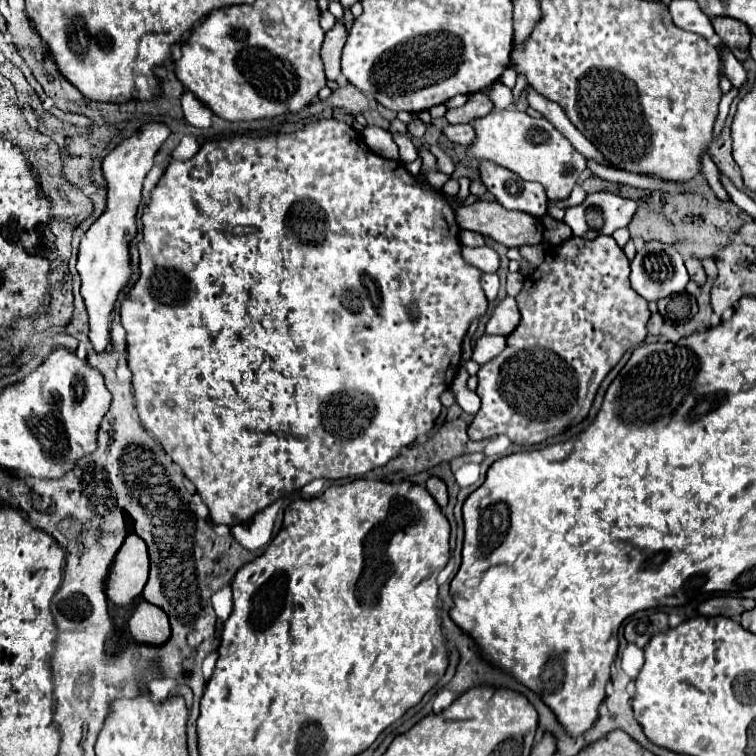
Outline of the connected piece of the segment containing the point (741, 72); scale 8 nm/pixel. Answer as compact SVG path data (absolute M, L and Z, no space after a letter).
M723 47L723 55L721 55L721 61L723 61L723 67L721 67L721 73L733 83L733 87L741 87L747 79L745 75L745 69L743 65L729 53L729 49Z

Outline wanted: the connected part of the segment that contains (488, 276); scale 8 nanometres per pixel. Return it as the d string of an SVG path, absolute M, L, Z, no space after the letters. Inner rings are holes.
M485 273L481 277L481 285L483 285L483 291L485 291L487 299L495 301L497 293L499 293L499 277L495 273Z

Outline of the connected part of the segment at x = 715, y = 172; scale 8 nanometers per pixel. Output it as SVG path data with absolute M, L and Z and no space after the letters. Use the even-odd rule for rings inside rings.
M705 151L703 157L701 157L701 171L705 173L705 177L707 177L713 193L715 193L719 199L729 199L729 195L725 193L725 189L723 189L723 185L721 185L721 181L719 181L719 169L717 169L717 165L711 161L711 157L709 157L707 151Z

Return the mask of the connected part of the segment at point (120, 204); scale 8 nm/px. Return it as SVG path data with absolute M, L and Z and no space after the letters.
M149 121L141 125L141 129L123 139L109 155L103 159L103 177L107 181L107 205L103 215L87 229L85 237L81 239L79 257L77 257L77 271L81 277L81 295L85 299L87 311L89 311L89 339L97 351L103 351L107 347L109 339L109 315L115 307L117 295L121 287L129 281L131 267L129 267L129 241L137 233L135 227L135 215L137 205L141 201L141 189L143 179L153 167L153 157L159 151L159 147L169 137L169 127L165 123Z

